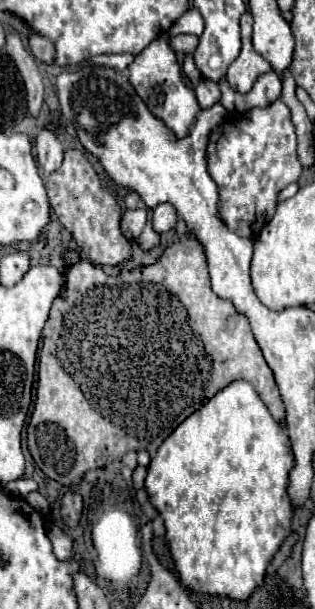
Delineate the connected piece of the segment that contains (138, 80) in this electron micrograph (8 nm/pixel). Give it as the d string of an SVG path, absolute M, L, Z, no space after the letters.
M162 35L154 39L142 53L138 53L134 63L128 65L128 73L130 73L130 83L134 91L142 97L150 113L158 117L174 133L176 139L186 137L198 117L200 105L196 101L194 91L182 81L182 69L174 51L168 45L168 37Z

